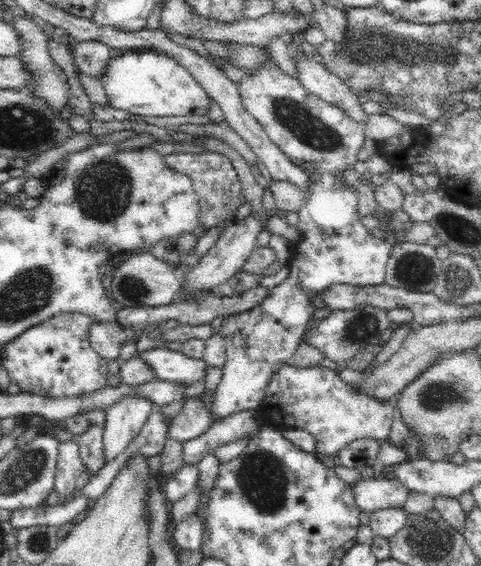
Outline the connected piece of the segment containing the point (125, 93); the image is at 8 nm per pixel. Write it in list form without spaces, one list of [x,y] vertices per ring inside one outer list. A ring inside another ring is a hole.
[[[153,50],[115,53],[102,76],[106,104],[139,116],[205,115],[210,97],[194,77],[171,57]]]

